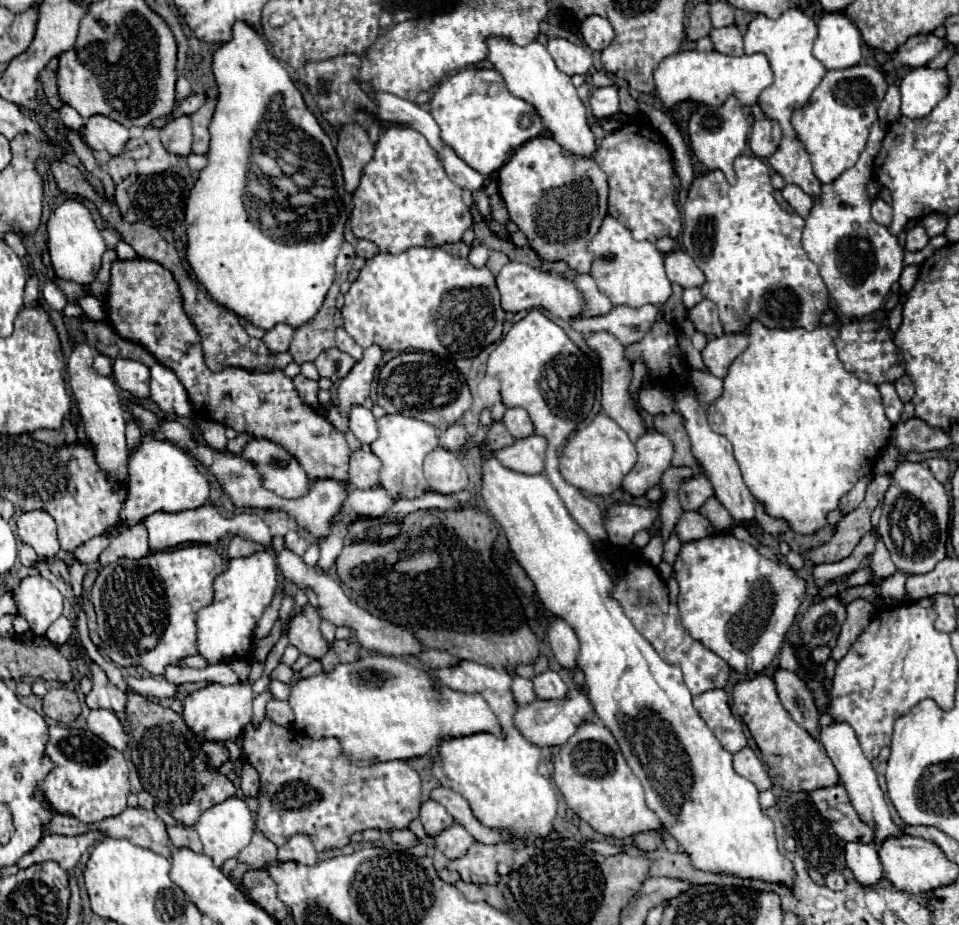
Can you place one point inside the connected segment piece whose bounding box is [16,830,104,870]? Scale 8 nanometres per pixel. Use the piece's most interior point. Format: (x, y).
(66, 850)

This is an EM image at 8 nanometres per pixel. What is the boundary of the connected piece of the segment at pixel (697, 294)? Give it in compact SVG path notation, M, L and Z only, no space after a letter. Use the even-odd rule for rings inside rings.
M686 288L682 300L684 300L684 306L688 306L688 310L690 310L690 308L694 308L698 302L702 302L704 296L702 296L700 288Z

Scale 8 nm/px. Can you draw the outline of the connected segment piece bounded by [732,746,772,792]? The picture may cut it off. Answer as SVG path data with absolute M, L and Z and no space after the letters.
M742 748L738 750L736 754L732 754L732 762L734 762L734 770L748 778L760 792L762 790L770 790L772 788L772 782L770 782L770 776L764 768L764 764L758 760L758 756L754 754L752 748Z

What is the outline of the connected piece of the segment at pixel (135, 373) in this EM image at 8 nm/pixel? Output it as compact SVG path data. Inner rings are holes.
M116 358L112 376L122 390L134 394L136 398L150 396L150 370L144 364L126 358Z

